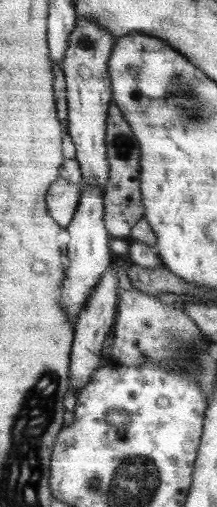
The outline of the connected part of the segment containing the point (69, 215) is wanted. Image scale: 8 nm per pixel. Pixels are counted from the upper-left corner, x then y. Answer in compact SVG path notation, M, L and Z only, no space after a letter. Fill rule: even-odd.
M60 177L46 194L49 212L64 231L72 224L83 193L83 184L73 184Z

